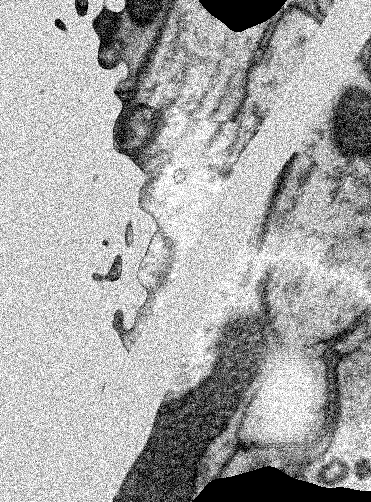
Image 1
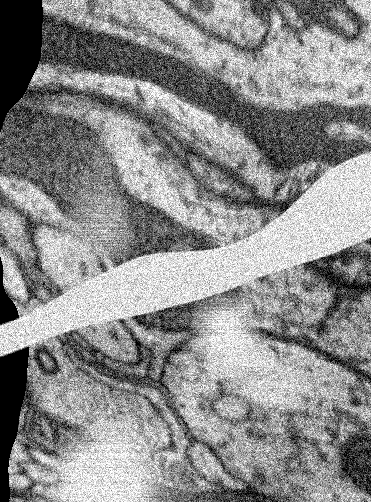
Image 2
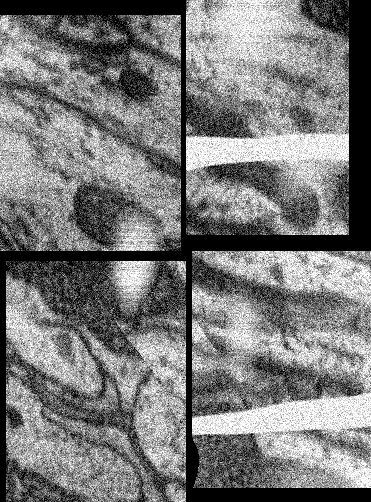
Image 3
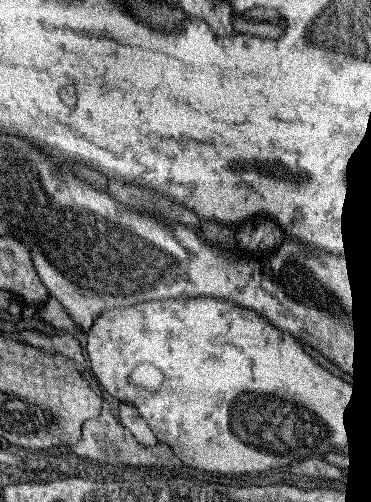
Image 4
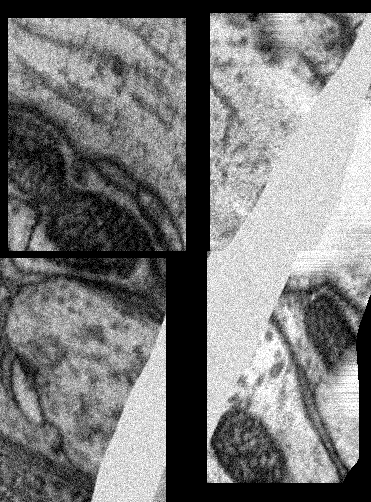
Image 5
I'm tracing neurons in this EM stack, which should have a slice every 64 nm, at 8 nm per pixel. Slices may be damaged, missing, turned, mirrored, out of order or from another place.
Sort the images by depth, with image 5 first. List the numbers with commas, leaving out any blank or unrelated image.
5, 4, 3, 2, 1

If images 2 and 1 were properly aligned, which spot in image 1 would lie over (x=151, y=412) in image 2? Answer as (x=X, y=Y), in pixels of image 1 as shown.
(x=352, y=358)

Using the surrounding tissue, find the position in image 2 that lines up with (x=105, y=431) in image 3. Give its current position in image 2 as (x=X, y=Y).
(x=135, y=381)

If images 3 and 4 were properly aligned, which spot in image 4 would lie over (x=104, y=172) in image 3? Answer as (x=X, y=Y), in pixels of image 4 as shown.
(x=262, y=374)

